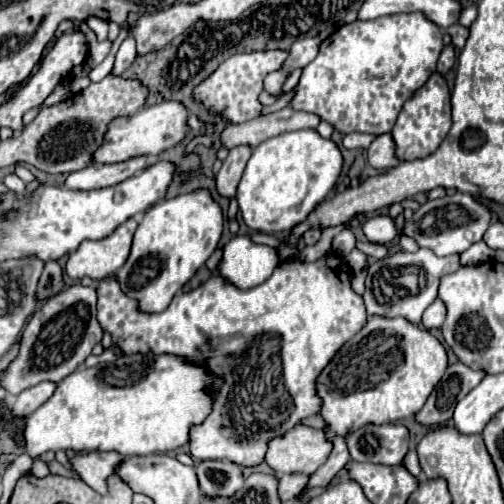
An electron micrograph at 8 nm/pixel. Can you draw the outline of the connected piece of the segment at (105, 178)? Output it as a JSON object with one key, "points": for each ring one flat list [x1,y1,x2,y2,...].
{"points":[[135,156,131,160,119,162,119,164,91,164,83,170,71,172,65,180,65,186,69,190,99,190,115,186,135,174,139,174,145,168,147,156]]}

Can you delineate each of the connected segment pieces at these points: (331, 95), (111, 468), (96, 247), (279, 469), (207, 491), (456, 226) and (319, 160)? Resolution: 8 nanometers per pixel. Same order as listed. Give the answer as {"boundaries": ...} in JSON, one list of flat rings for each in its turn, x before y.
{"boundaries":[[[421,12,381,16,375,20,357,20,345,24,321,44,317,58,303,68,301,80,297,84,297,94,291,106,295,110,317,114,321,120,329,122,341,134,367,132,379,136,391,132,405,100,411,98,413,92,421,88,427,82,427,78,435,72,435,64,441,50,443,40,439,26,427,20]],[[75,452,75,456,69,458,73,472,99,494,107,492,105,478,115,472,119,460,123,460,119,452]],[[129,218,107,238,83,240,79,248,69,254,65,262,65,274,71,280,81,280,85,276,93,280,103,280,107,274,113,274,125,264,129,256,135,228,137,220]],[[297,424,267,442,265,464,277,474,313,474,327,460,331,448,321,430]],[[205,460,195,466,205,496,233,496,243,486,241,466,227,460]],[[455,192,445,198,421,204,421,208,411,216,411,222,405,224,405,234,415,238,419,246,431,248,437,256,461,254,469,250,471,244,483,240,483,234,491,226,491,218,493,212,483,202,479,202,471,194]],[[295,130,265,140,253,150,237,186,243,222,251,230,265,234,289,232,327,198,337,182,341,166,343,158,335,142,321,138,315,130]]]}

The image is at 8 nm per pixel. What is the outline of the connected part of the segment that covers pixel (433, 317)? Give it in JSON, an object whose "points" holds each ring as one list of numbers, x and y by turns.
{"points":[[435,300,423,314,423,326,427,330,431,328,441,328,443,326,443,320,445,320,445,304,441,300]]}

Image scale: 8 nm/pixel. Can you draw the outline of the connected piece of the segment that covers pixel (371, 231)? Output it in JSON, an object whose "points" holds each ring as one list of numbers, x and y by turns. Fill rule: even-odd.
{"points":[[373,216,367,222,363,222,363,232,369,238,369,242,391,242,397,234,397,228,389,216]]}

